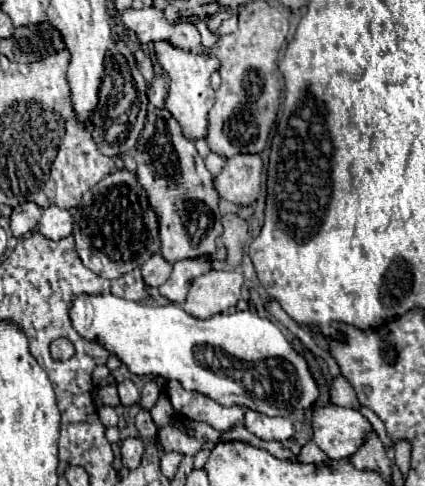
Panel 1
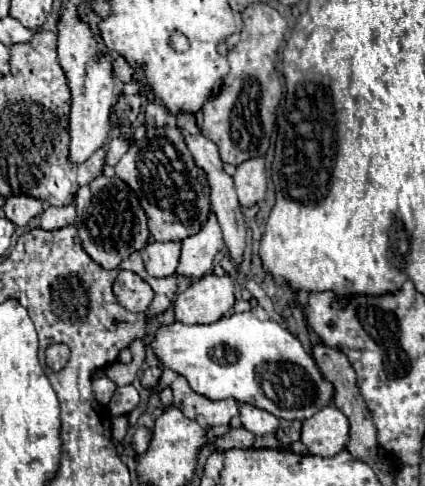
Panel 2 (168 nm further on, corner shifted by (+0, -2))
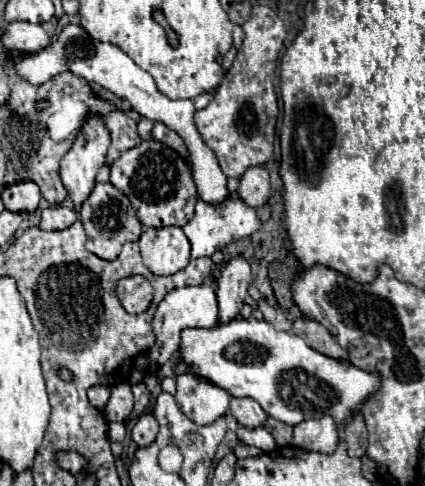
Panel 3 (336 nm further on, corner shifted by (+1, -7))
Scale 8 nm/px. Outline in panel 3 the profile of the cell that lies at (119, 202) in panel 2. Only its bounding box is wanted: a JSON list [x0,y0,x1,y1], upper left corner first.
[79,184,141,260]

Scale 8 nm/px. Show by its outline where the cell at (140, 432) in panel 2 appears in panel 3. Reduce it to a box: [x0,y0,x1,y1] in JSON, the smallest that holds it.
[133,414,157,448]

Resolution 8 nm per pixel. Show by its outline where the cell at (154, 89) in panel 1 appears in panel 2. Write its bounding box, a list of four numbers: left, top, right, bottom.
[146,103,170,127]

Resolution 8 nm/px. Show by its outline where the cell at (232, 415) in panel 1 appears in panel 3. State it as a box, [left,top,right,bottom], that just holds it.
[175,374,231,424]

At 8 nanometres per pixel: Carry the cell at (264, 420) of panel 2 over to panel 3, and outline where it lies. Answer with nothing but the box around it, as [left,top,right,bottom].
[231,398,267,428]

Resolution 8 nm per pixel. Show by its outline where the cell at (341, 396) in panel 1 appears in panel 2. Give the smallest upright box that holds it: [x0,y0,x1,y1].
[312,343,378,465]

